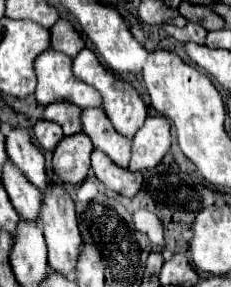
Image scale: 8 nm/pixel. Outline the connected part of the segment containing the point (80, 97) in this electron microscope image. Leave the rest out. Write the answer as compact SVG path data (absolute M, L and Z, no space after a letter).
M53 49L43 51L35 59L37 73L37 89L35 99L39 105L49 105L55 101L69 101L79 109L99 107L101 95L97 89L79 81L71 71L71 59L63 53L55 53Z

